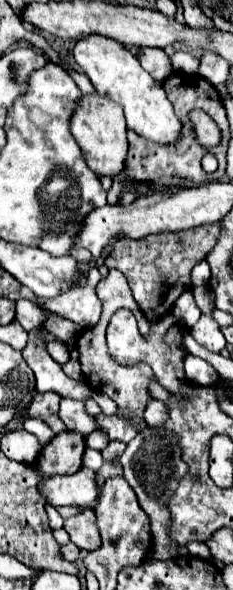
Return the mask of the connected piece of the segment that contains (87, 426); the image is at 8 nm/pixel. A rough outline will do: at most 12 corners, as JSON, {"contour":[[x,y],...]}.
{"contour":[[62,398],[60,418],[66,430],[82,436],[100,428],[84,408],[86,398]]}

